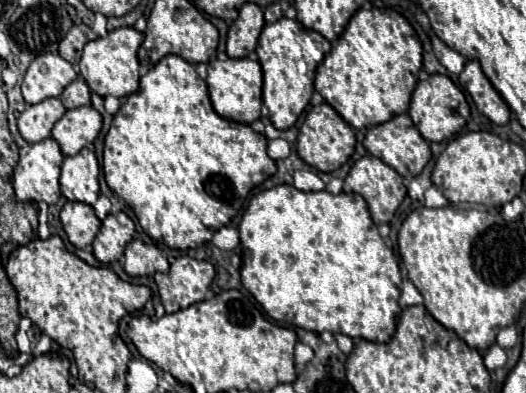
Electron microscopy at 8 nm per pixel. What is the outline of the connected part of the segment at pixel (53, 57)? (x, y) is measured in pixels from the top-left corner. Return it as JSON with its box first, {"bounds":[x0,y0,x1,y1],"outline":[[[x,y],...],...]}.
{"bounds":[21,53,77,103],"outline":[[[43,53],[33,59],[25,71],[21,93],[25,103],[41,103],[49,97],[59,97],[63,89],[77,77],[71,63],[57,53]]]}

